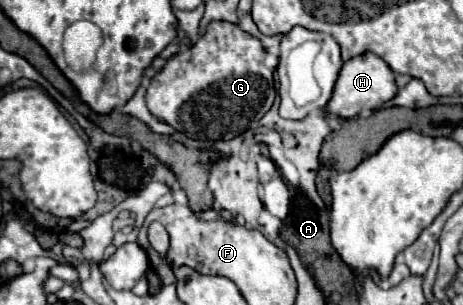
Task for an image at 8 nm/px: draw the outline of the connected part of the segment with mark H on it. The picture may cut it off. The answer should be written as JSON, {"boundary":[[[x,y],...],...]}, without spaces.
{"boundary":[[[365,52],[363,56],[355,56],[343,64],[335,90],[333,90],[333,98],[329,100],[325,112],[331,112],[339,118],[353,118],[363,108],[379,110],[385,102],[393,100],[397,96],[397,92],[399,92],[399,86],[395,82],[395,74],[387,66],[387,62],[379,60],[379,56],[375,56],[373,52]]]}

